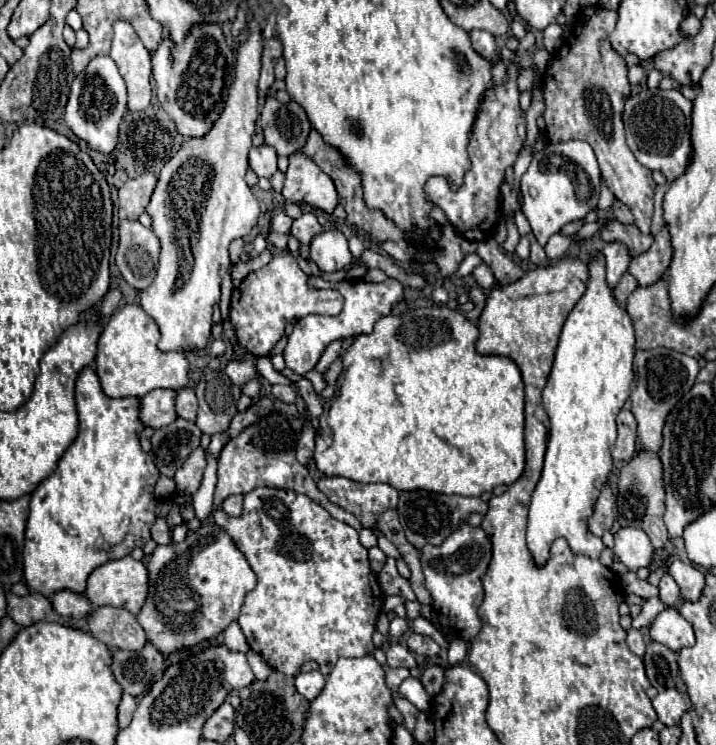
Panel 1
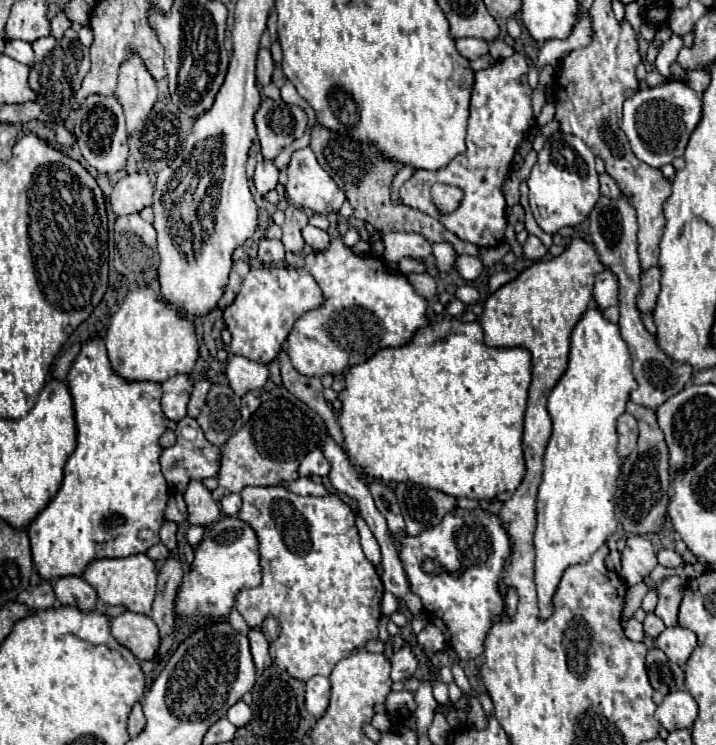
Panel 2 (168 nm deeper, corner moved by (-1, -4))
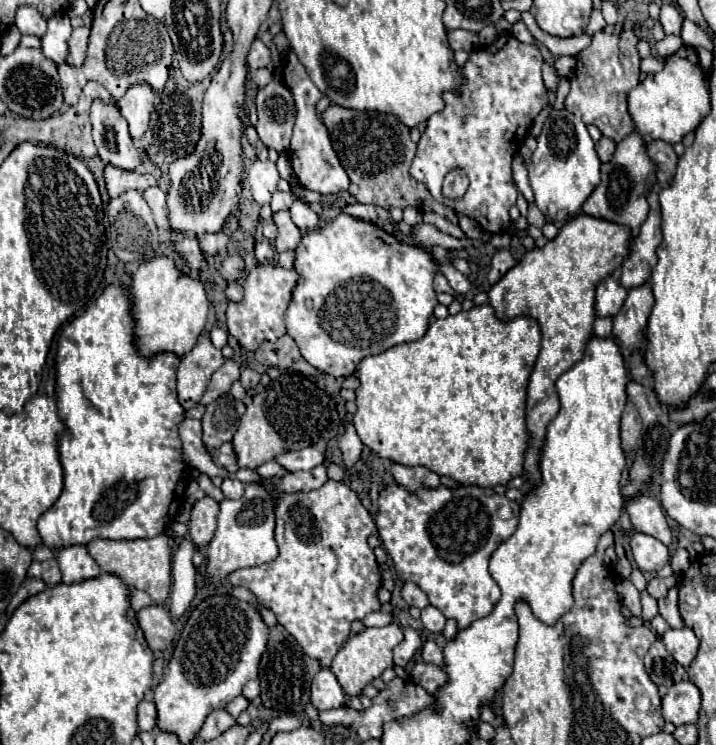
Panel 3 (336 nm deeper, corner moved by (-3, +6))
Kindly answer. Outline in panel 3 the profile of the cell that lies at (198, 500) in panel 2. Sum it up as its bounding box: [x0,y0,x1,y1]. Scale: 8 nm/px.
[188,497,218,549]

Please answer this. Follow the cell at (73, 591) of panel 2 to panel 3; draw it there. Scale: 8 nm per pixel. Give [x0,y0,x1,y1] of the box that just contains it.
[58,545,100,583]

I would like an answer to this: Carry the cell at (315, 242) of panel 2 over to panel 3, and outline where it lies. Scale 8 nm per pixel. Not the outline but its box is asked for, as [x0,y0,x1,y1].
[290,201,320,233]

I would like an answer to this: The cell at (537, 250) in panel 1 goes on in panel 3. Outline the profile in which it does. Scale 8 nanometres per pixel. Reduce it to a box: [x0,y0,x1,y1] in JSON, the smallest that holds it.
[526,203,546,229]

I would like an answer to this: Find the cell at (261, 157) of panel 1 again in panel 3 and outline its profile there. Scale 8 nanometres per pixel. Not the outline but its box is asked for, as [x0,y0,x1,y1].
[248,161,280,205]

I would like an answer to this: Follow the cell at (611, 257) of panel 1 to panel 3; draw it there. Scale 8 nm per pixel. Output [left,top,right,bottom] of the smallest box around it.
[596,275,628,317]

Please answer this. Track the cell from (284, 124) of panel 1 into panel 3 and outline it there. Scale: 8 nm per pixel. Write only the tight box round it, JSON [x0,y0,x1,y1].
[256,79,296,153]

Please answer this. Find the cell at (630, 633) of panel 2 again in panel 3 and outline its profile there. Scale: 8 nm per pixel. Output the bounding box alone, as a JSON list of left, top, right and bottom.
[616,579,642,617]

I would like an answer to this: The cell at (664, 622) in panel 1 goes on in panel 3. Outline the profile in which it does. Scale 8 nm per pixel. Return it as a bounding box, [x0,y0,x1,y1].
[662,627,700,669]

